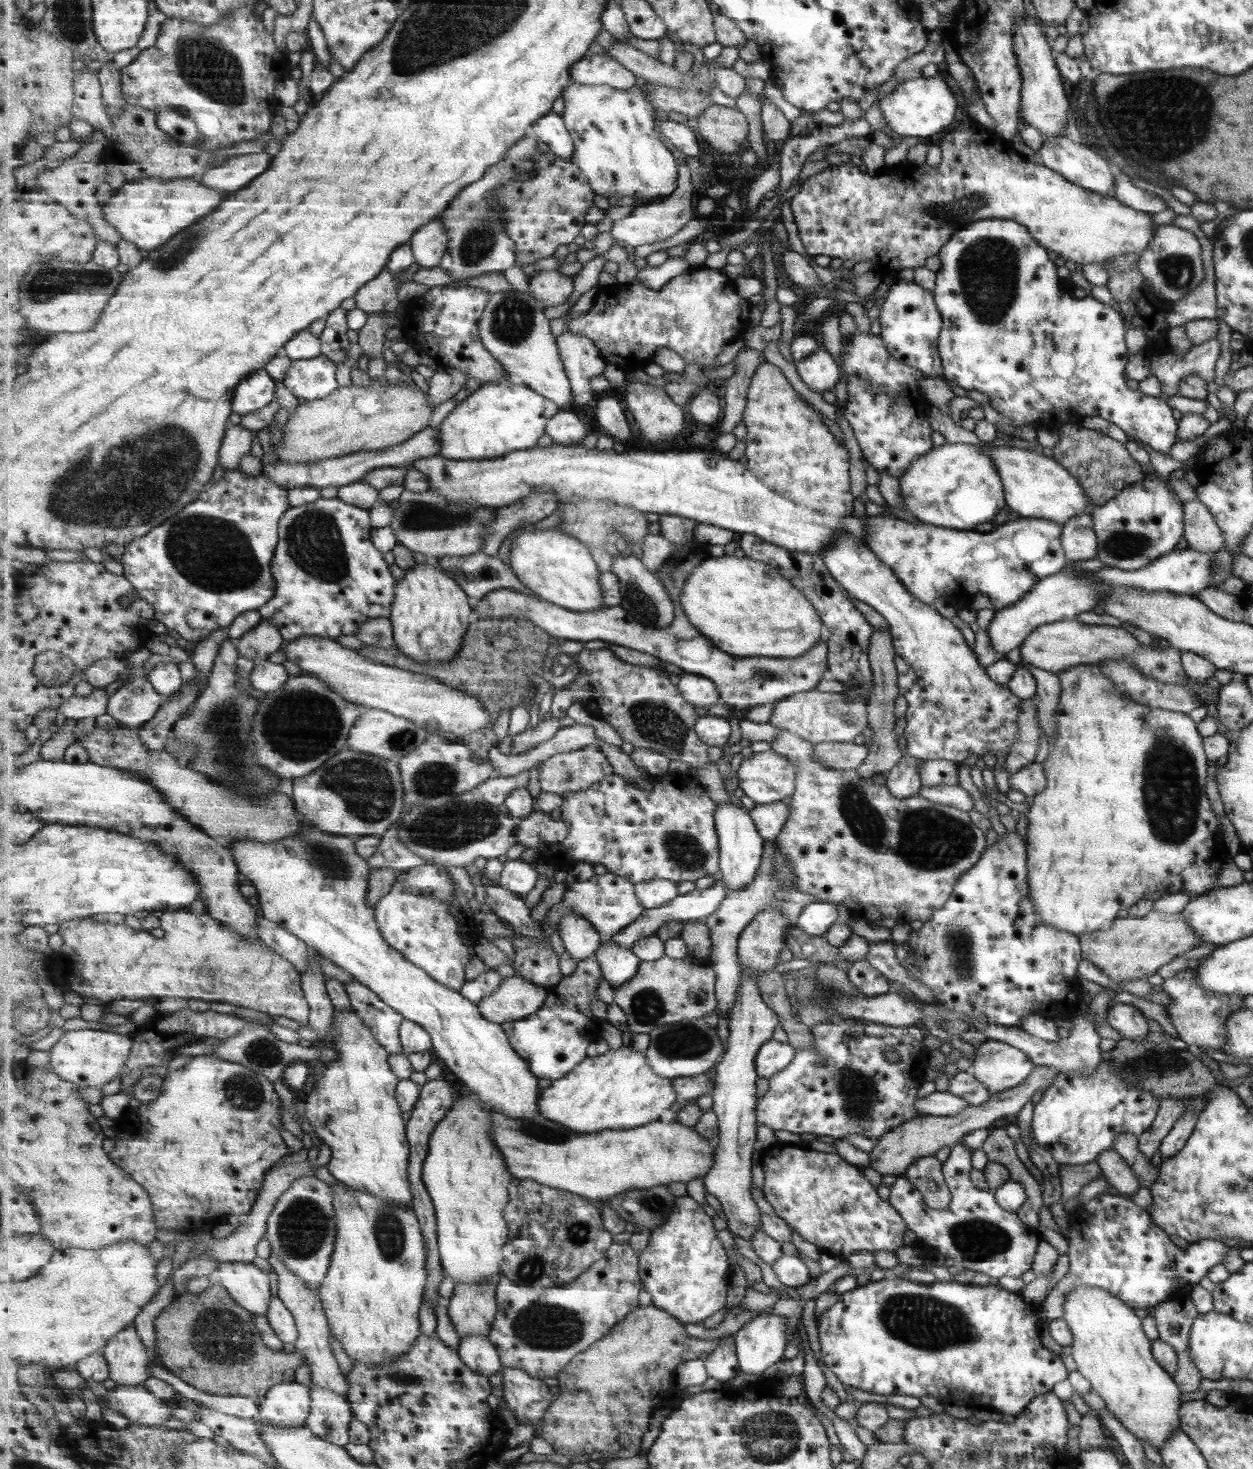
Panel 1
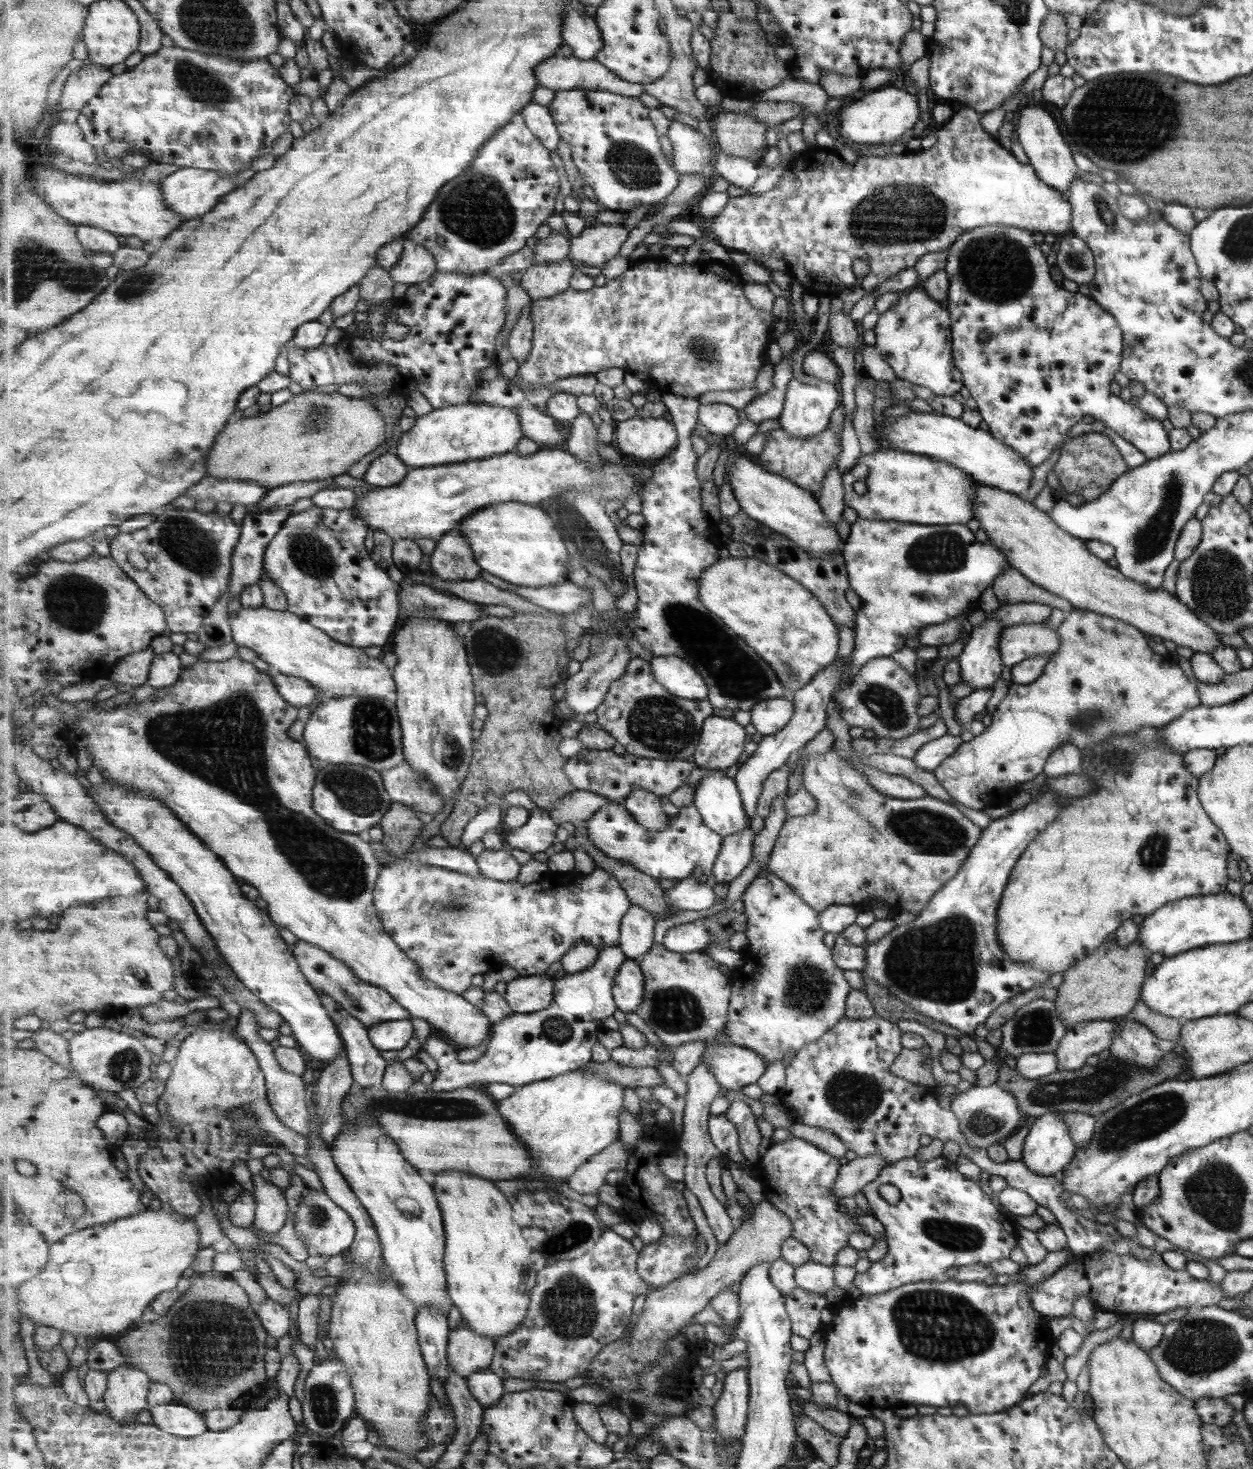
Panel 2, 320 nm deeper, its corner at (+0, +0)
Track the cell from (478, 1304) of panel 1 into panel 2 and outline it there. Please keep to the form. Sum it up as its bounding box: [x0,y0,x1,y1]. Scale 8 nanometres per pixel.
[449,1321,496,1380]

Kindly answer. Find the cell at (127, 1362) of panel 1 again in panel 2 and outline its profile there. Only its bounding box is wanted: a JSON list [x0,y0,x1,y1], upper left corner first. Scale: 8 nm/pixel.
[103,1365,151,1424]

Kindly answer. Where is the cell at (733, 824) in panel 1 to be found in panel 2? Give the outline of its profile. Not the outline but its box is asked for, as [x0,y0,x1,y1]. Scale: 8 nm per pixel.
[694,771,750,838]

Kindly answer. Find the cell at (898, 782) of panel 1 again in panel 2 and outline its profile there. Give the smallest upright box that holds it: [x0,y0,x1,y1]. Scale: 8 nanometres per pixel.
[911,733,962,772]

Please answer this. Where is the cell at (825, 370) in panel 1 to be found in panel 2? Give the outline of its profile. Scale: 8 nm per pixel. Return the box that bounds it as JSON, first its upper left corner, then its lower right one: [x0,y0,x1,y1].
[778,371,840,438]

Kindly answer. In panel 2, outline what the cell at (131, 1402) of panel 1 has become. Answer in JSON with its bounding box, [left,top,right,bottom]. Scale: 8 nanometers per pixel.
[149,1404,209,1438]

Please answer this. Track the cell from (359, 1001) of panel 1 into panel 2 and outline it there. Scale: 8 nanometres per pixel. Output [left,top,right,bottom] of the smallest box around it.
[292,940,411,1028]

